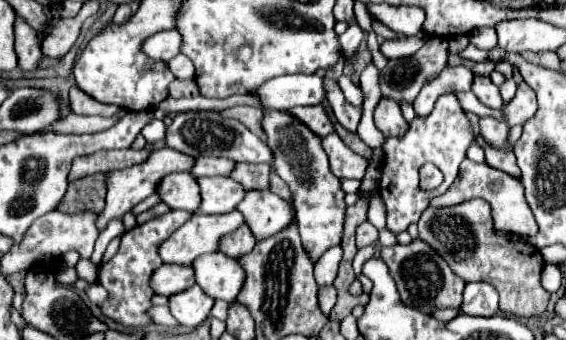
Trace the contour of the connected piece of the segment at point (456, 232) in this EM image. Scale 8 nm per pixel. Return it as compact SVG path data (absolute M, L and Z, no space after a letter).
M472 199L456 207L428 207L418 221L418 237L434 247L452 271L468 281L490 283L499 293L499 310L508 317L532 317L546 311L550 293L540 285L544 259L536 247L524 241L510 241L494 233L490 207L484 199Z

